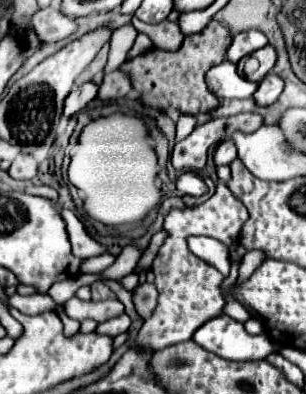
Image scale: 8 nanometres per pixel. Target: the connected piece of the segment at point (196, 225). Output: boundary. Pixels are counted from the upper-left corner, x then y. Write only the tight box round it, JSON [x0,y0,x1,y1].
[134,183,248,351]

